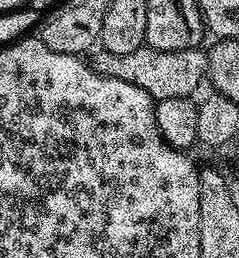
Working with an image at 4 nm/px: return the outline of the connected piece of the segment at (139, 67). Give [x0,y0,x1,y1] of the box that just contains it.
[89,47,207,102]

